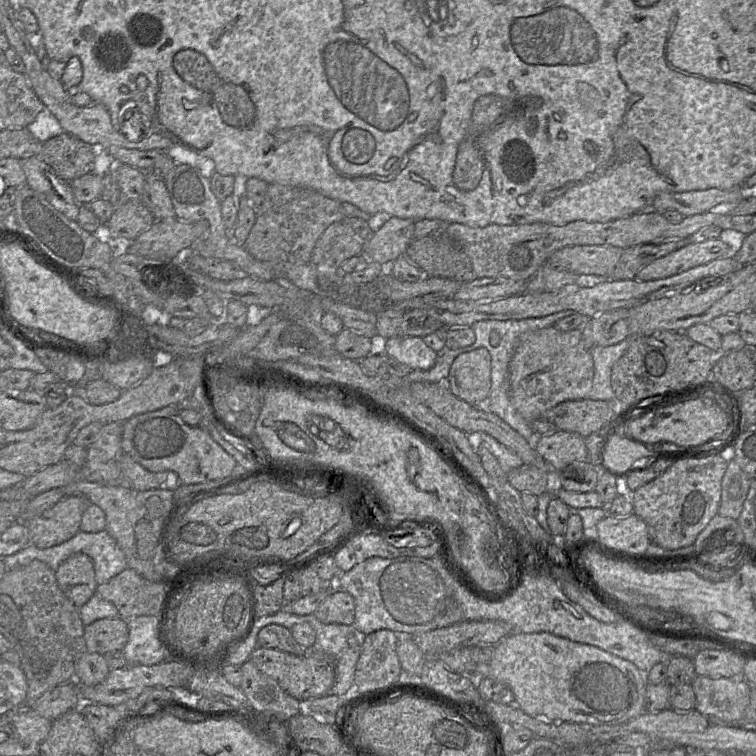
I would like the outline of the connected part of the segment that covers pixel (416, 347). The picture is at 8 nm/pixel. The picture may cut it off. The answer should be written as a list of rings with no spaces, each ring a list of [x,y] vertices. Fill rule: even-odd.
[[[377,335],[371,341],[373,342],[371,354],[386,354],[411,370],[428,370],[433,367],[438,357],[438,353],[429,348],[422,337],[392,337],[385,340]]]

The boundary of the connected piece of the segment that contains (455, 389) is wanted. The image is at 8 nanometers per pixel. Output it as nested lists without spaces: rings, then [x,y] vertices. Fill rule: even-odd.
[[[478,348],[459,355],[453,362],[446,386],[457,398],[470,405],[483,405],[491,390],[491,355],[486,348]]]

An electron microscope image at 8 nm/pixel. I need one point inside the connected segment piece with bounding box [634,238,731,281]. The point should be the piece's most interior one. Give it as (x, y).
(690, 255)

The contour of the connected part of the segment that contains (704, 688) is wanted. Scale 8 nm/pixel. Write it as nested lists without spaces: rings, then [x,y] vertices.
[[[696,676],[692,682],[695,709],[726,722],[743,719],[749,704],[752,685],[744,678]]]

